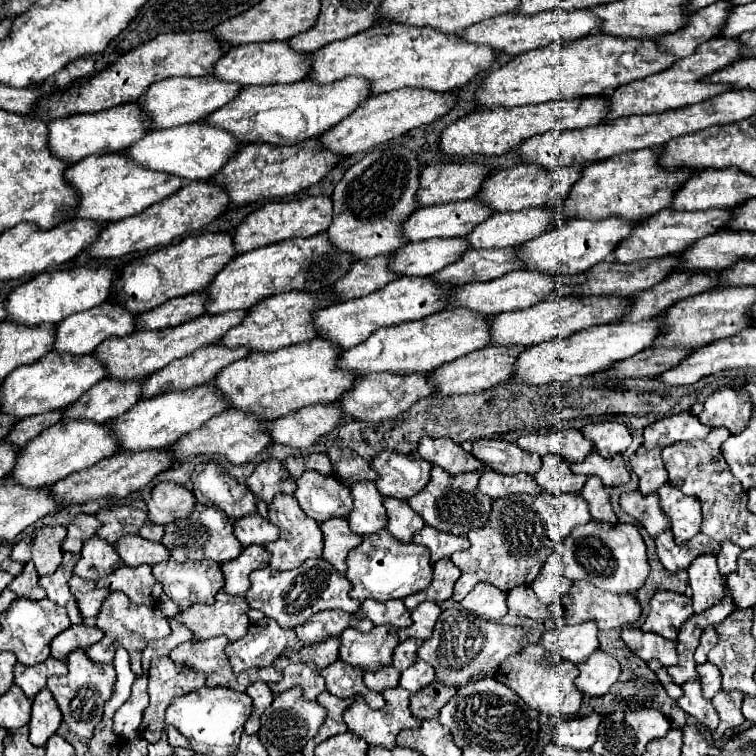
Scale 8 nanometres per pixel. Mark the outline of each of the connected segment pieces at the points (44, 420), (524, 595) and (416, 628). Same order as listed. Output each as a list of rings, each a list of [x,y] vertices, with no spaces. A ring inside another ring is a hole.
[[[55,410],[51,414],[41,414],[41,416],[31,416],[19,422],[11,434],[5,438],[5,442],[15,442],[19,446],[25,446],[33,436],[41,434],[45,428],[51,428],[51,424],[57,424],[63,420],[63,410]]]
[[[519,586],[511,592],[507,592],[507,604],[509,604],[509,610],[525,616],[525,618],[531,618],[531,620],[545,620],[549,618],[549,608],[543,606],[539,602],[539,598],[535,598],[535,592],[529,588],[529,586]]]
[[[423,602],[419,604],[413,612],[411,612],[411,618],[413,618],[413,626],[409,628],[399,628],[397,630],[397,636],[399,640],[407,640],[407,638],[415,638],[417,642],[423,642],[427,638],[431,638],[431,632],[433,632],[433,626],[439,618],[441,610],[435,602]]]

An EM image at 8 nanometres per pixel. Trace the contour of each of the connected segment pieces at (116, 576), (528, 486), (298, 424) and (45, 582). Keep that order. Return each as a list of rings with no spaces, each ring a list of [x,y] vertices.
[[[121,566],[113,574],[105,576],[103,580],[97,582],[99,588],[109,588],[109,590],[119,590],[129,596],[131,602],[135,604],[155,604],[159,602],[159,596],[163,588],[151,574],[151,566]]]
[[[485,470],[479,480],[479,490],[489,494],[491,498],[503,498],[513,492],[525,492],[531,496],[541,494],[543,490],[537,486],[533,476],[519,472],[519,474],[501,474],[495,470]]]
[[[331,402],[299,408],[279,420],[265,422],[265,428],[277,444],[307,448],[315,444],[323,434],[329,434],[333,428],[337,428],[341,420],[343,412],[339,402]]]
[[[65,552],[63,554],[63,562],[59,564],[59,568],[49,576],[41,576],[39,578],[39,584],[45,588],[47,598],[53,600],[55,604],[67,608],[69,618],[71,618],[73,624],[83,622],[83,618],[79,614],[79,608],[77,608],[77,602],[75,602],[75,598],[73,598],[73,594],[69,592],[69,586],[67,586],[69,578],[73,576],[73,566],[77,564],[77,558],[79,558],[77,554]]]

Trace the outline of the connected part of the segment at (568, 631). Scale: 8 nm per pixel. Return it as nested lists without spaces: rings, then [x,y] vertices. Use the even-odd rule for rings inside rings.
[[[585,622],[579,626],[561,626],[543,634],[541,644],[549,650],[553,660],[569,660],[579,664],[587,660],[597,648],[597,626],[595,622]]]

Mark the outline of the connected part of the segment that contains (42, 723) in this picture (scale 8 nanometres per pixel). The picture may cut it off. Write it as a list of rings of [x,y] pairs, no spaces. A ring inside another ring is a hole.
[[[43,688],[35,698],[33,698],[33,712],[31,712],[31,722],[29,722],[29,740],[35,746],[45,746],[45,742],[57,732],[63,716],[61,710],[53,698],[53,694]]]

